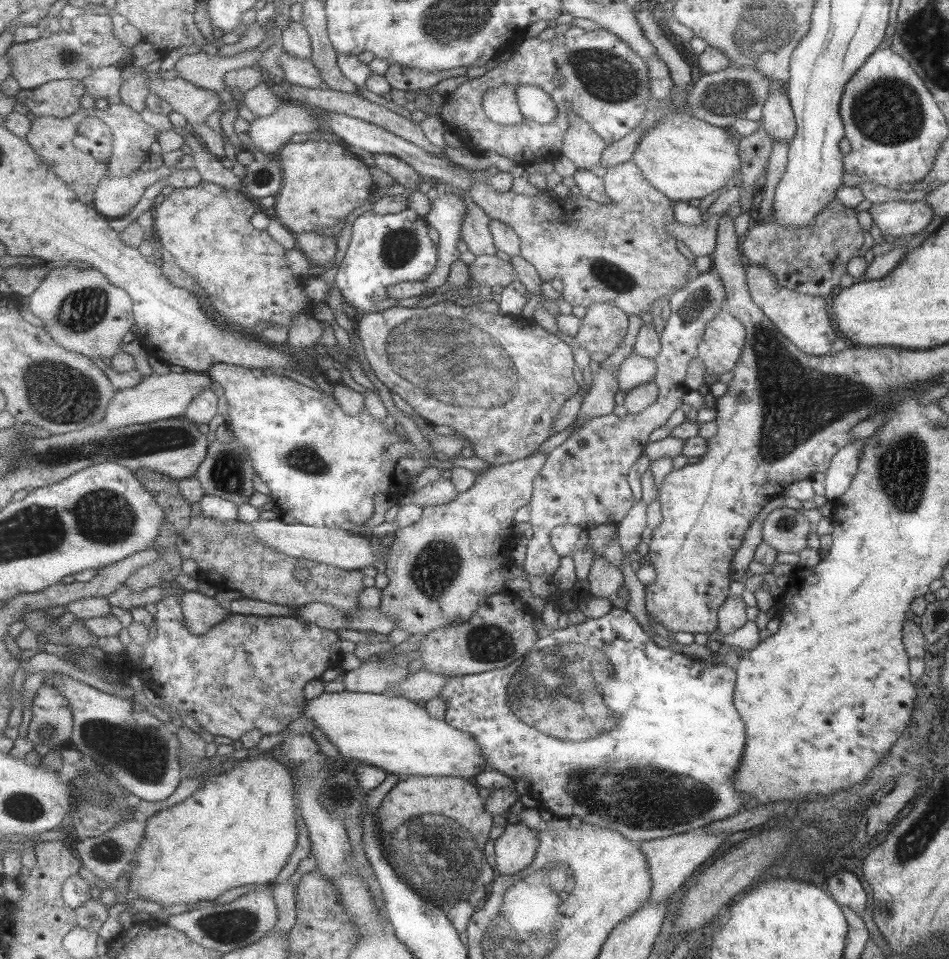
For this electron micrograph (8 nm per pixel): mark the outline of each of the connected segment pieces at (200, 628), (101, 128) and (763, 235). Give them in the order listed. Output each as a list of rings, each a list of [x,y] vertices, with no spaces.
[[[187,591],[184,594],[183,609],[187,625],[198,636],[204,636],[232,614],[230,609],[222,608],[214,596],[199,591]]]
[[[88,117],[80,125],[75,145],[100,162],[110,164],[115,154],[115,134],[105,120]]]
[[[834,199],[828,203],[828,206],[817,212],[807,227],[785,227],[774,221],[774,216],[766,217],[757,225],[751,223],[740,244],[744,265],[746,266],[746,262],[751,262],[751,264],[767,268],[775,276],[778,284],[788,290],[795,290],[810,296],[828,297],[840,286],[841,278],[847,273],[849,260],[858,256],[862,250],[864,232],[856,214],[853,208],[848,208],[840,200]]]

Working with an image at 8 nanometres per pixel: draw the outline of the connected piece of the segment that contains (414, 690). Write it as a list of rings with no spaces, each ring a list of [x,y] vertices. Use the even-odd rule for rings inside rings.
[[[422,668],[402,681],[399,684],[399,690],[404,697],[424,703],[438,697],[447,687],[446,683],[450,679],[450,676],[436,674],[431,670]]]

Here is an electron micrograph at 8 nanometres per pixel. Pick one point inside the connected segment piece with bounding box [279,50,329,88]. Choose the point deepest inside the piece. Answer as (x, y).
(302, 71)

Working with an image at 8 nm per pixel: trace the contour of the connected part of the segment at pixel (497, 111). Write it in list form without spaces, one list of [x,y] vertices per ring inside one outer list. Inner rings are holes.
[[[504,84],[487,92],[485,108],[496,122],[513,125],[527,120],[519,103],[517,88],[512,84]]]

